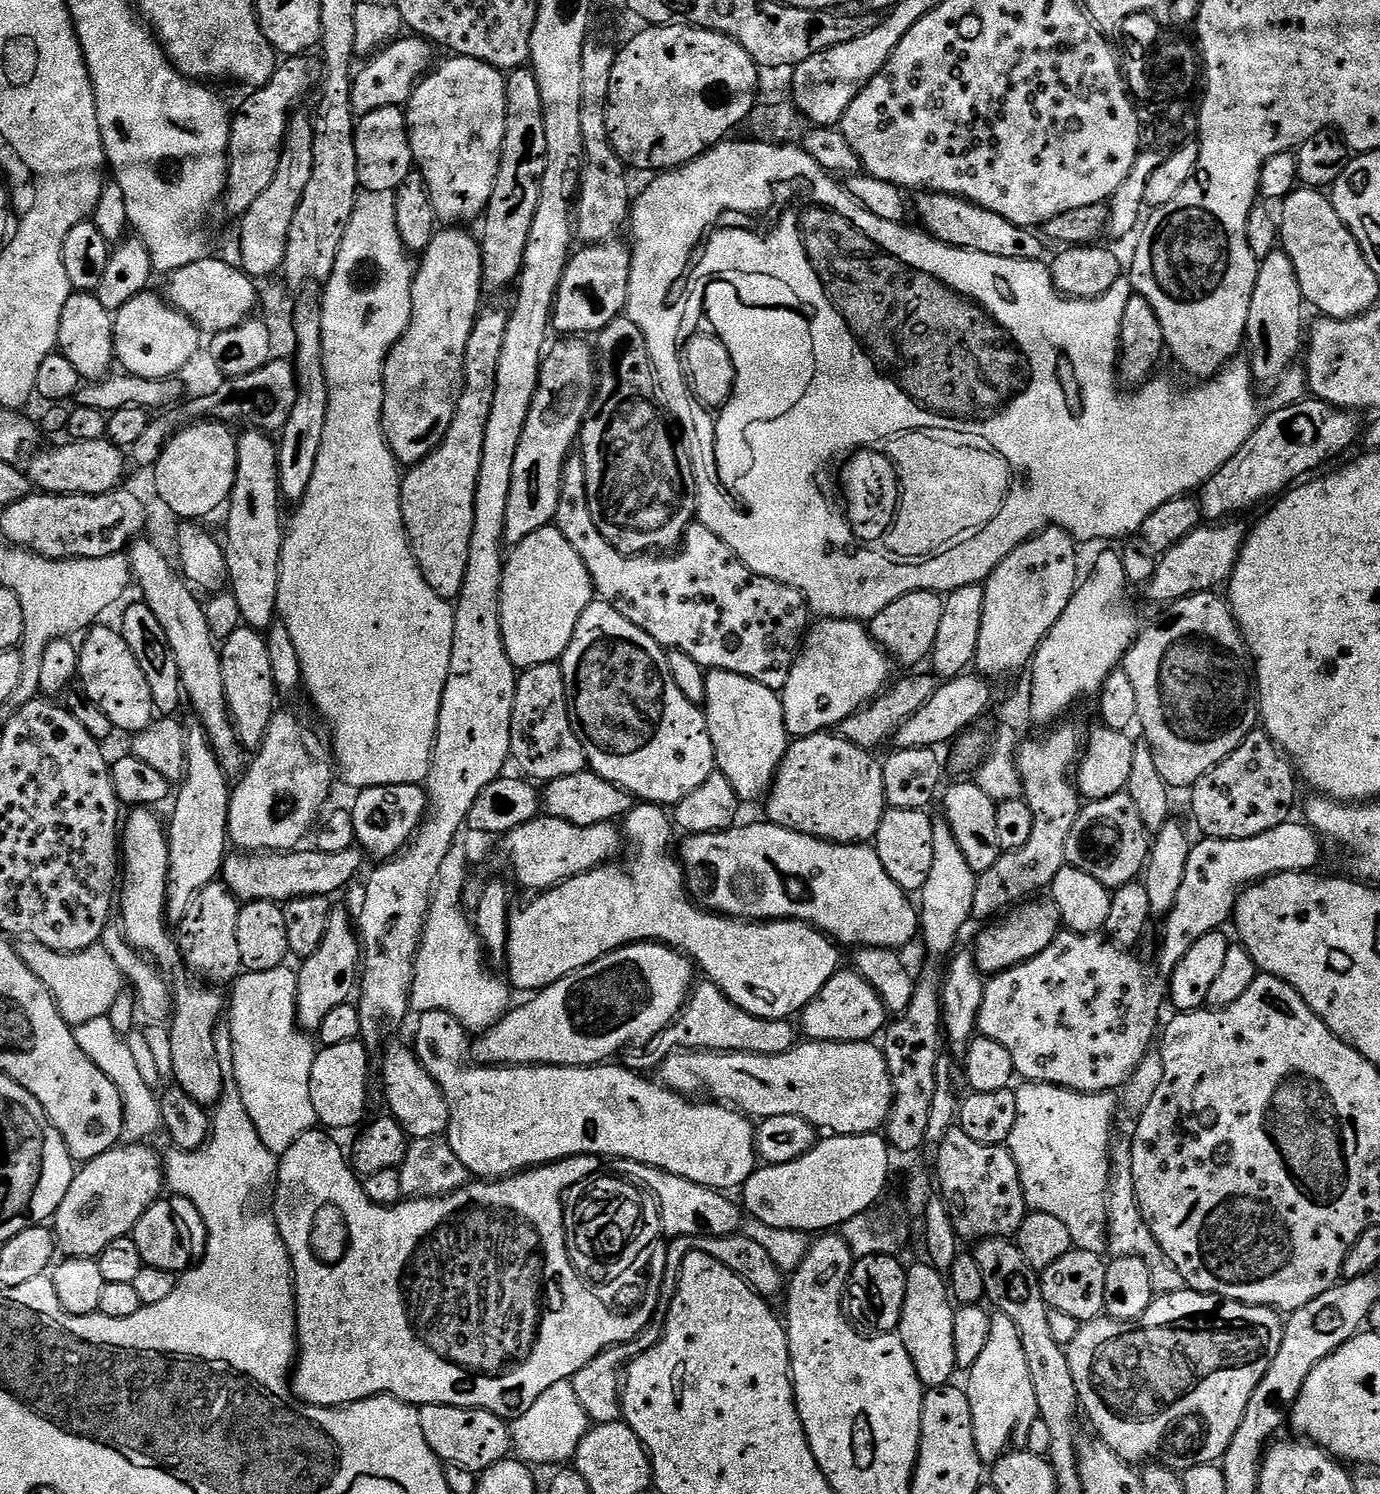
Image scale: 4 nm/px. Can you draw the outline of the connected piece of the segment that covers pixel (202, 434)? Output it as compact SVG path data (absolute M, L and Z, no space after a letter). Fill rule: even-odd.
M201 422L183 428L164 448L156 470L159 494L179 518L196 522L227 505L236 477L236 441L233 429L219 422Z

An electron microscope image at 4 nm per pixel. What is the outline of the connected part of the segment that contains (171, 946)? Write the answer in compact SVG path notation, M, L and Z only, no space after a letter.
M136 806L127 813L122 824L122 883L118 888L118 916L119 923L128 944L145 953L149 960L155 962L161 969L181 967L182 957L180 945L173 929L168 922L168 867L170 866L170 850L168 849L168 834L165 821L155 816L153 809L148 806Z

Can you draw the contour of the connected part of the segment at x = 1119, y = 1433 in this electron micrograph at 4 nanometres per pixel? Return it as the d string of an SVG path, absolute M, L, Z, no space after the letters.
M1170 1292L1160 1294L1152 1301L1152 1305L1142 1314L1139 1320L1114 1320L1111 1318L1097 1318L1081 1323L1078 1334L1074 1334L1074 1342L1066 1346L1070 1374L1074 1374L1074 1386L1078 1390L1080 1407L1083 1415L1088 1415L1095 1435L1118 1458L1133 1466L1143 1465L1145 1462L1159 1462L1168 1468L1183 1470L1190 1466L1202 1466L1223 1461L1230 1442L1234 1442L1234 1434L1238 1434L1238 1426L1242 1426L1242 1418L1246 1414L1246 1406L1250 1406L1250 1397L1254 1390L1258 1390L1258 1382L1266 1378L1266 1370L1270 1370L1270 1362L1278 1354L1278 1346L1282 1346L1282 1334L1285 1321L1281 1313L1274 1308L1258 1306L1257 1304L1243 1304L1237 1300L1226 1300L1219 1296L1211 1296L1208 1292Z

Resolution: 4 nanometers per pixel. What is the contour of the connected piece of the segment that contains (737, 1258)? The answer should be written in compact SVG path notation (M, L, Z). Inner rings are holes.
M746 1234L734 1236L677 1236L669 1244L672 1245L666 1248L665 1276L661 1286L659 1301L661 1305L667 1306L671 1304L680 1281L682 1262L686 1258L686 1254L691 1252L705 1252L714 1258L718 1258L718 1262L722 1262L722 1266L726 1266L739 1274L759 1296L773 1298L772 1296L778 1295L779 1292L781 1295L785 1291L785 1273L781 1272L780 1267L772 1261L770 1254L766 1254L765 1248L758 1246L758 1242L754 1242L754 1238L750 1238Z

